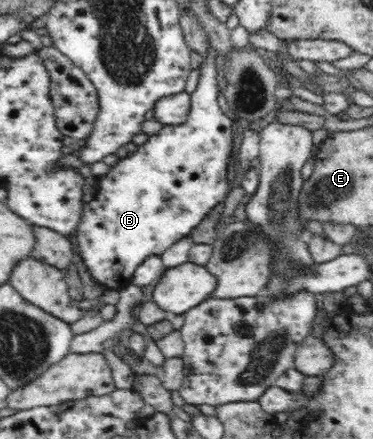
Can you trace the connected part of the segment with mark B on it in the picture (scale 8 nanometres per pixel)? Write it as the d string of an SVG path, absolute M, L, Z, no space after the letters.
M210 45L208 49L208 57L204 59L201 64L201 76L197 90L191 93L191 110L186 123L181 125L165 125L163 129L156 135L152 135L143 145L138 146L137 151L129 154L125 158L121 158L115 165L110 166L109 172L104 177L98 179L99 187L97 195L90 202L84 205L82 211L82 218L79 222L78 230L76 231L76 237L79 244L79 254L83 258L85 267L89 272L89 275L93 279L100 283L103 289L107 290L120 290L131 282L133 274L137 267L139 267L147 258L152 255L160 256L166 249L169 249L171 245L177 243L185 236L189 236L191 230L197 227L205 216L219 203L223 204L225 198L231 190L234 188L230 185L229 175L229 157L231 157L231 151L233 151L233 123L229 117L224 115L221 107L218 103L218 82L217 82L217 69L216 60L218 53Z

